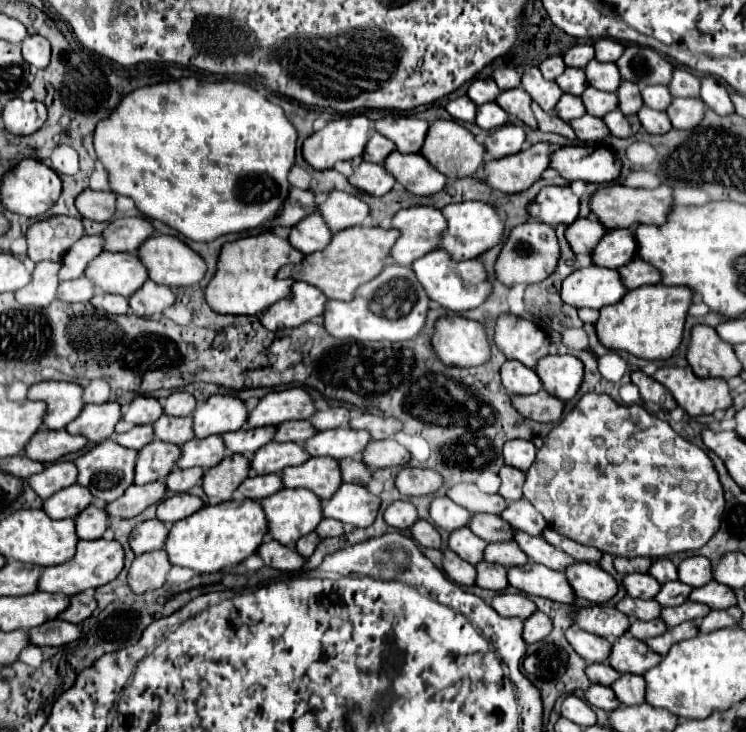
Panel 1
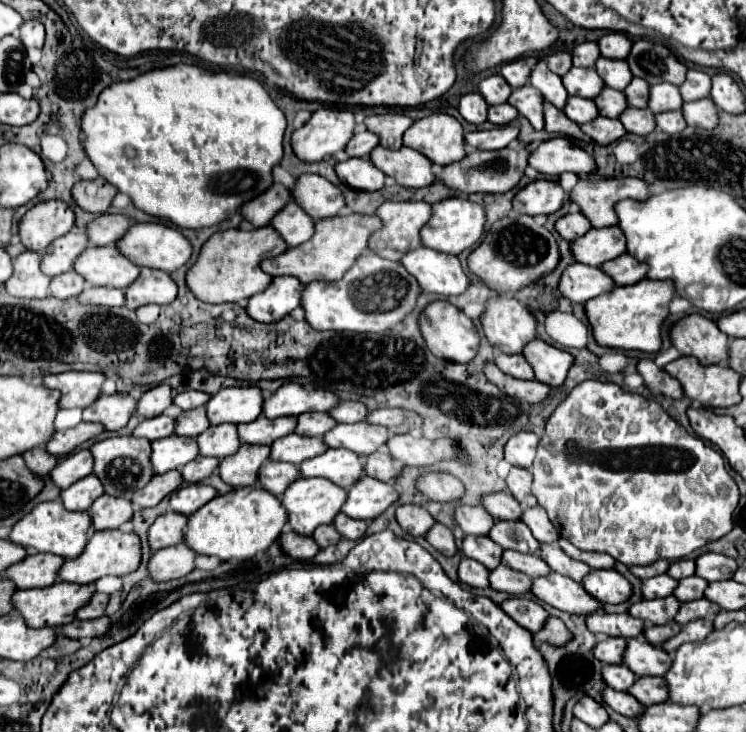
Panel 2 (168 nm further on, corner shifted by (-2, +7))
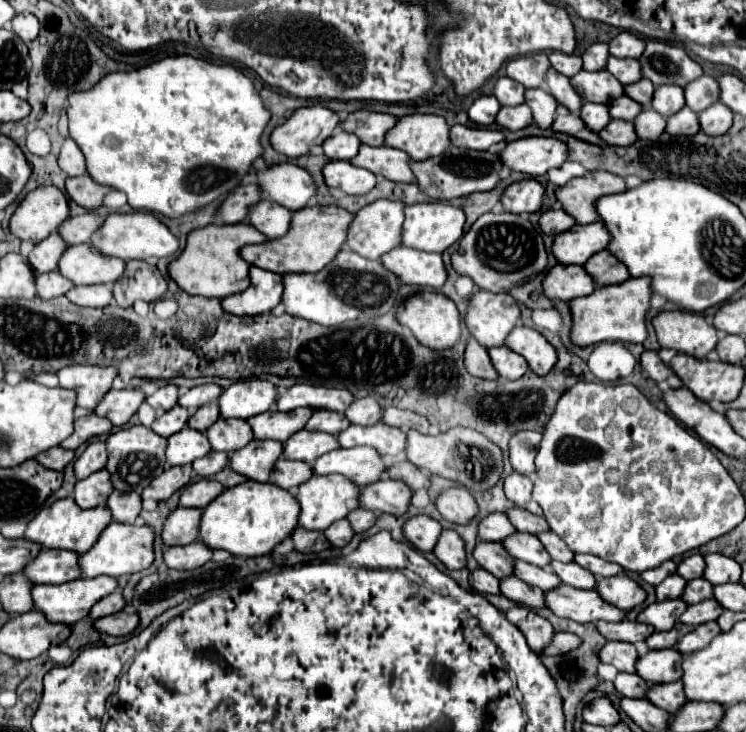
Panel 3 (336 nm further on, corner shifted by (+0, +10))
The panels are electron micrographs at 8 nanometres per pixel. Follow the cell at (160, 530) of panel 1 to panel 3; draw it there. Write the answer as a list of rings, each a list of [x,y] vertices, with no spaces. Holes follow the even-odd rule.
[[[176,508],[164,524],[164,532],[162,532],[164,544],[178,546],[178,544],[194,542],[200,530],[200,516],[202,510],[198,508]]]

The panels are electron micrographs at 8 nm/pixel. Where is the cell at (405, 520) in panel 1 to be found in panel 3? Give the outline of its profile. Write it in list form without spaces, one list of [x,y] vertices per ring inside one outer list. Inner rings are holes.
[[[414,516],[404,524],[404,536],[420,552],[432,552],[438,542],[440,532],[442,532],[442,526],[428,516]]]

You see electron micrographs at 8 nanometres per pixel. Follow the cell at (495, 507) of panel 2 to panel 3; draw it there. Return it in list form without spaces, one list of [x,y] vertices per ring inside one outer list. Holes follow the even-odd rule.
[[[510,508],[508,512],[508,518],[512,524],[516,524],[516,530],[518,532],[528,532],[532,536],[540,534],[540,532],[548,532],[548,522],[542,518],[542,516],[534,516],[530,514],[528,510],[522,510],[522,508]]]

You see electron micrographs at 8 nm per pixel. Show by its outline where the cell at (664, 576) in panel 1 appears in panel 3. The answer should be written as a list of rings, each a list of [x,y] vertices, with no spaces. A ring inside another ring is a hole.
[[[692,554],[692,556],[684,558],[678,564],[678,574],[688,582],[694,580],[694,578],[700,578],[704,574],[704,556],[702,554]]]

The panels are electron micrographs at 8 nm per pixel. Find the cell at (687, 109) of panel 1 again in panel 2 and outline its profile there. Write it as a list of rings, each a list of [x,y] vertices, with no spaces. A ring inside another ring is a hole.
[[[698,99],[682,105],[682,113],[688,125],[698,129],[714,129],[718,125],[718,113],[712,99]]]

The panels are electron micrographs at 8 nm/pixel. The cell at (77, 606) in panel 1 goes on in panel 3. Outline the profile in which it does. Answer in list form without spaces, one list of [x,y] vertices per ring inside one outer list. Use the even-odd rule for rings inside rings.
[[[118,590],[118,592],[102,598],[102,600],[96,604],[96,608],[90,610],[90,618],[92,618],[92,620],[98,620],[98,618],[104,618],[104,616],[116,614],[116,612],[120,612],[124,606],[126,606],[124,596],[122,596],[122,592]]]

